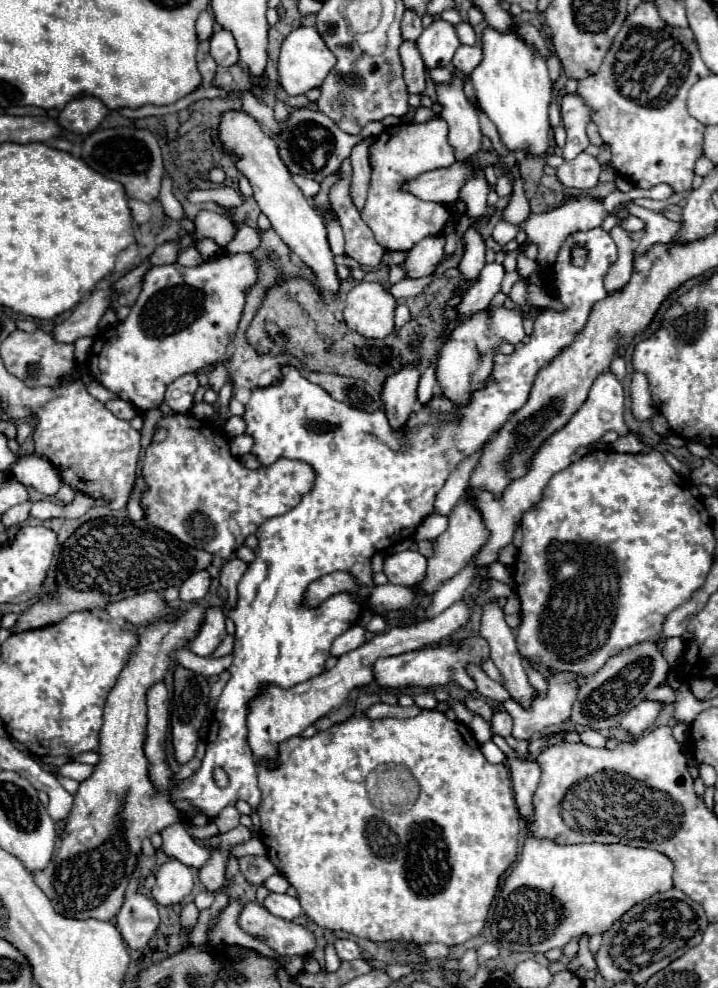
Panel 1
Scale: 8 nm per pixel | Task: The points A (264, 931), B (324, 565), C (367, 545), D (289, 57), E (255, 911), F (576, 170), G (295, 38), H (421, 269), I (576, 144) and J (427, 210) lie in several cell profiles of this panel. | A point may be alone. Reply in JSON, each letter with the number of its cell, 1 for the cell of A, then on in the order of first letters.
{"A":1,"B":2,"C":2,"D":3,"E":1,"F":4,"G":3,"H":5,"I":6,"J":7}

